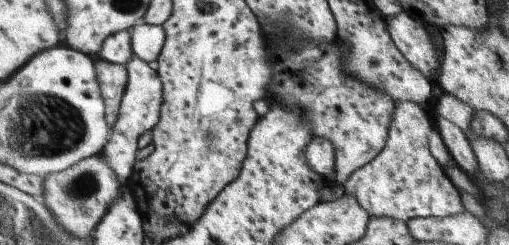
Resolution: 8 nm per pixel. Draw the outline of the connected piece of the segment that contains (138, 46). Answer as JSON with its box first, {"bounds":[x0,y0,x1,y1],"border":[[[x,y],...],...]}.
{"bounds":[131,23,167,61],"border":[[[138,23],[131,30],[132,49],[142,61],[158,61],[167,41],[163,25]]]}

